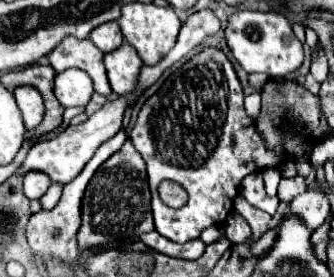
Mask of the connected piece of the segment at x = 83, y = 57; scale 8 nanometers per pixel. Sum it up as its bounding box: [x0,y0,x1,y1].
[49,38,113,96]

